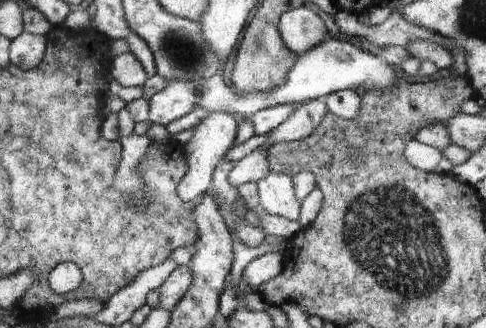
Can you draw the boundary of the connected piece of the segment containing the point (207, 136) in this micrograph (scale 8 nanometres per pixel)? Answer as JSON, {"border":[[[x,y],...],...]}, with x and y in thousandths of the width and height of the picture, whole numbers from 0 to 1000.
{"border":[[[438,338],[399,387],[385,439],[379,439],[387,524],[379,530],[368,567],[370,601],[385,619],[399,619],[426,582],[436,579],[434,527],[442,503],[459,491],[469,457],[484,439],[492,366],[479,348]]]}

